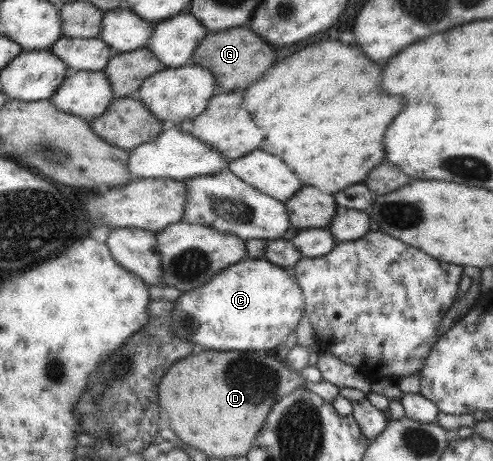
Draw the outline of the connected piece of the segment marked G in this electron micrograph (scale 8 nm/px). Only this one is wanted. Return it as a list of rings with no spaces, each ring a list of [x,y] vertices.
[[[240,25],[223,31],[208,32],[191,53],[189,63],[208,69],[214,83],[219,86],[219,93],[227,93],[231,89],[245,89],[249,81],[255,81],[273,65],[273,49],[253,34],[247,26]]]

